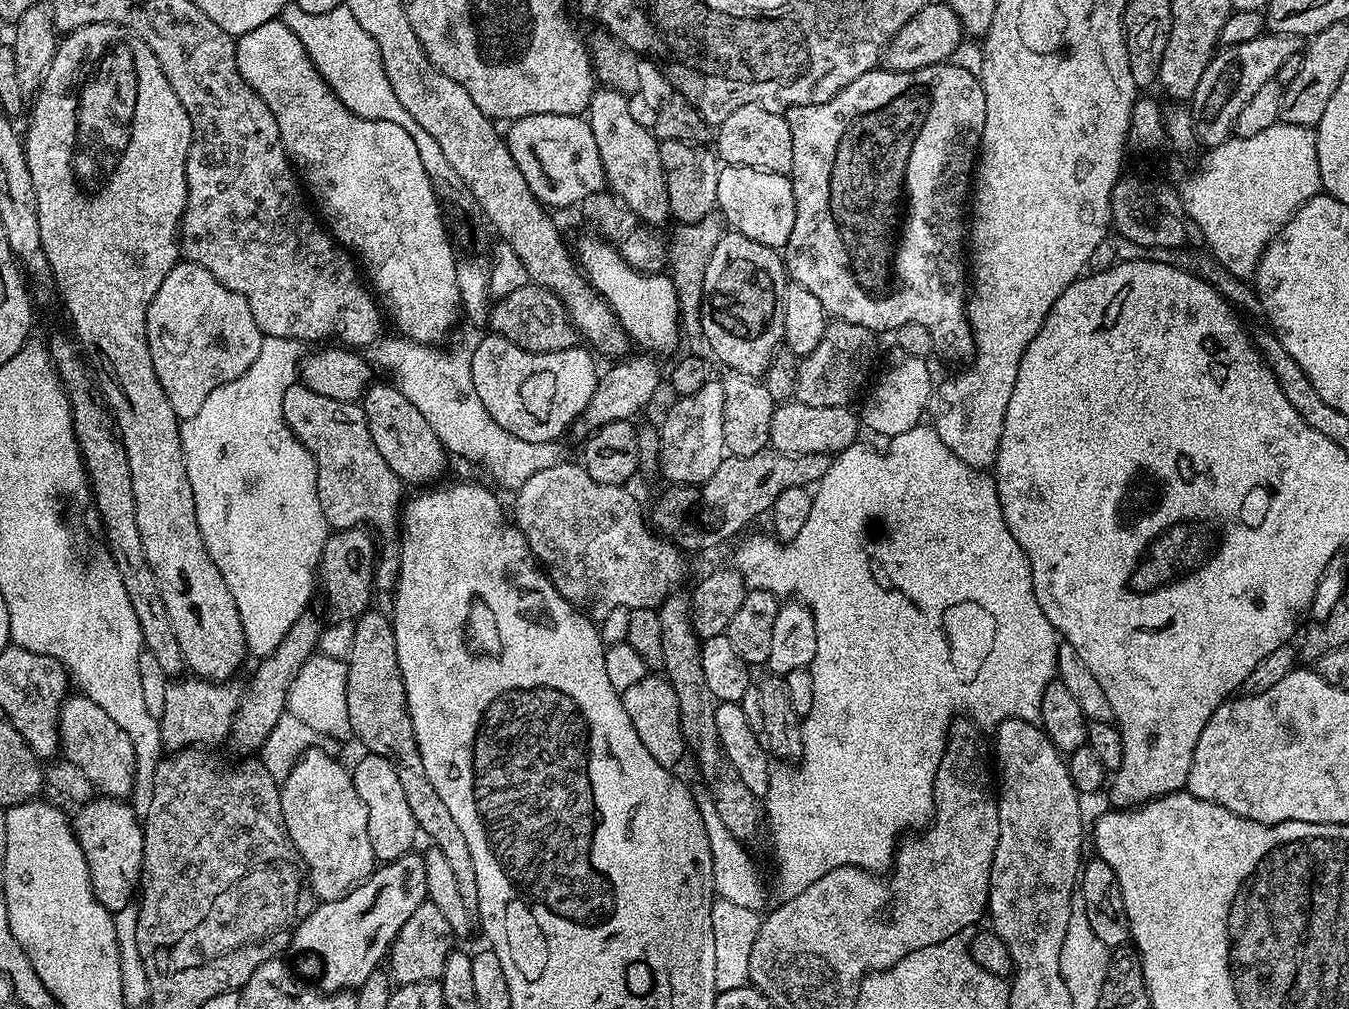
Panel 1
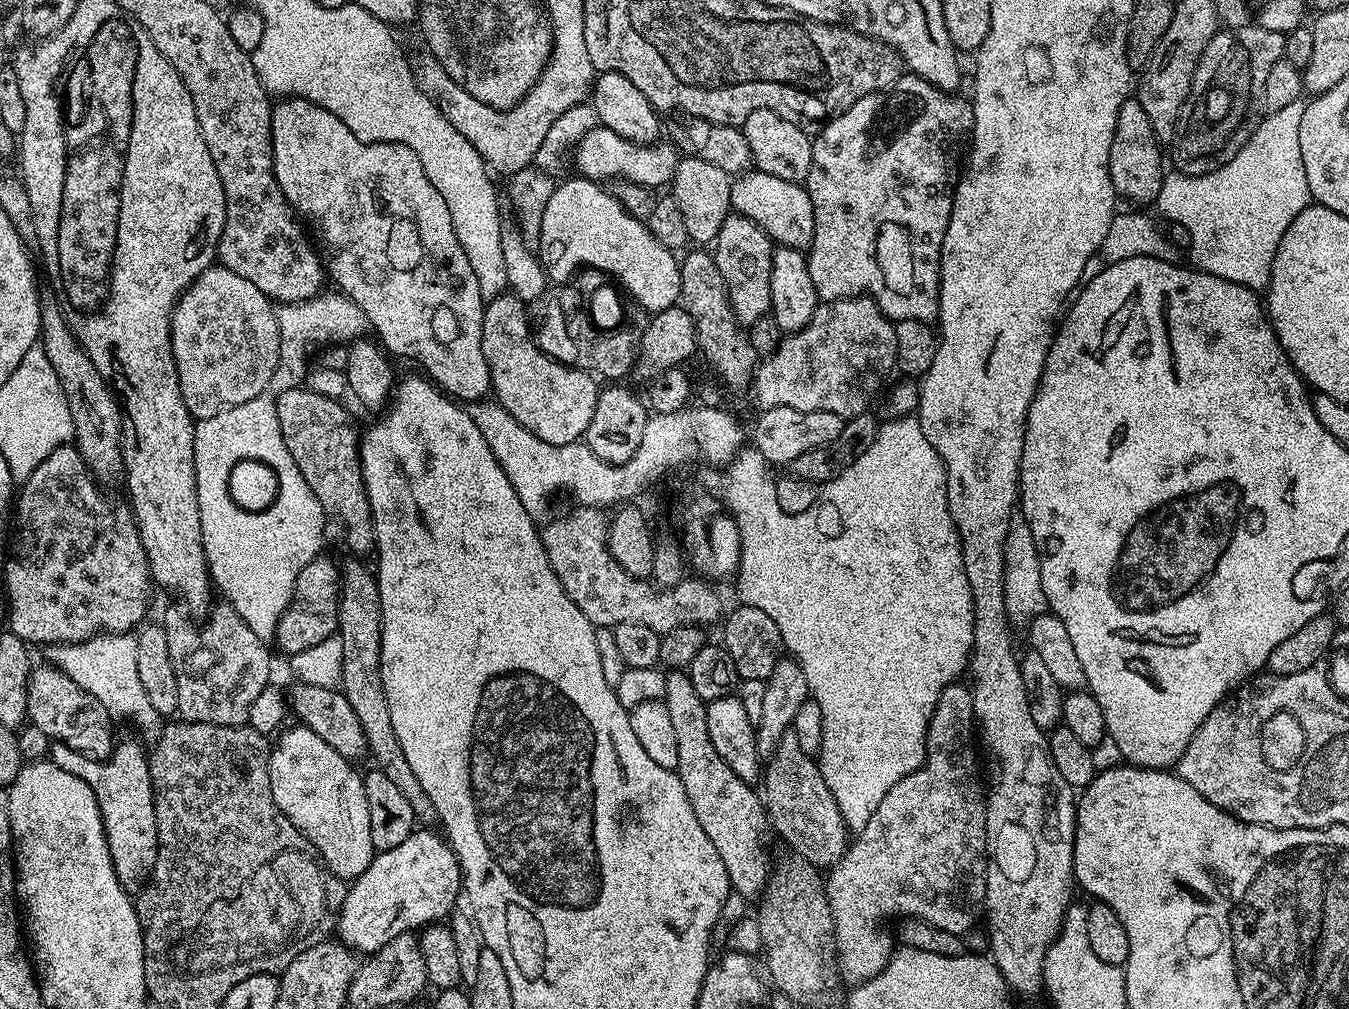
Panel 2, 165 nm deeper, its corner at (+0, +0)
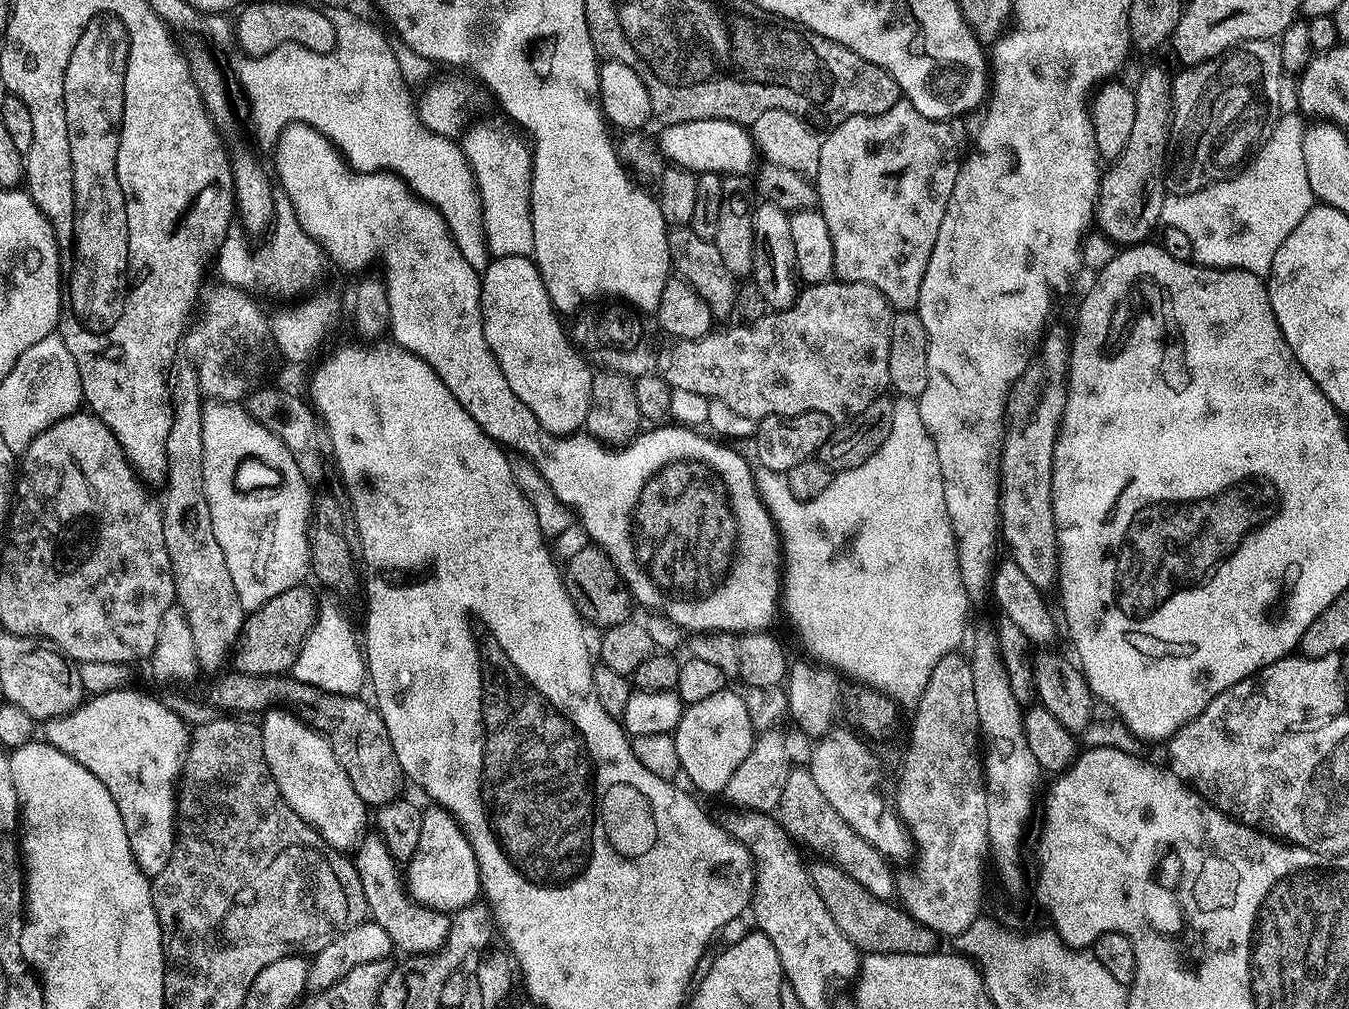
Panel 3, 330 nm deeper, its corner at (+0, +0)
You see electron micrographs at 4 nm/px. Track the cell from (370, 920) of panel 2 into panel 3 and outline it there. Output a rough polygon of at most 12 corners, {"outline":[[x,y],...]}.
{"outline":[[445,808],[423,809],[406,864],[413,899],[454,914],[477,903],[480,866]]}

